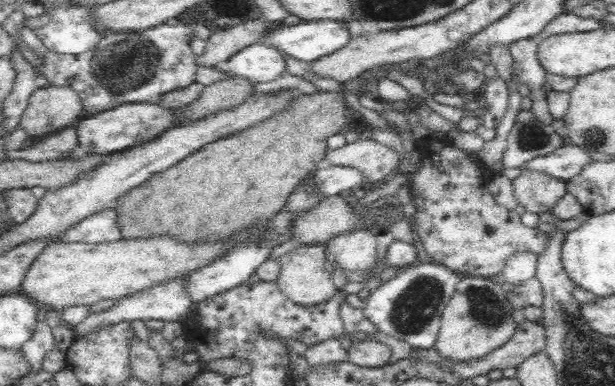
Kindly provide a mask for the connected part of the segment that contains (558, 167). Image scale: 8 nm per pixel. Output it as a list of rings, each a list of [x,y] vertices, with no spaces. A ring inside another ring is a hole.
[[[566,141],[555,152],[528,160],[522,164],[521,169],[537,170],[566,181],[574,177],[591,161],[594,160],[584,150],[581,150],[576,144]]]

